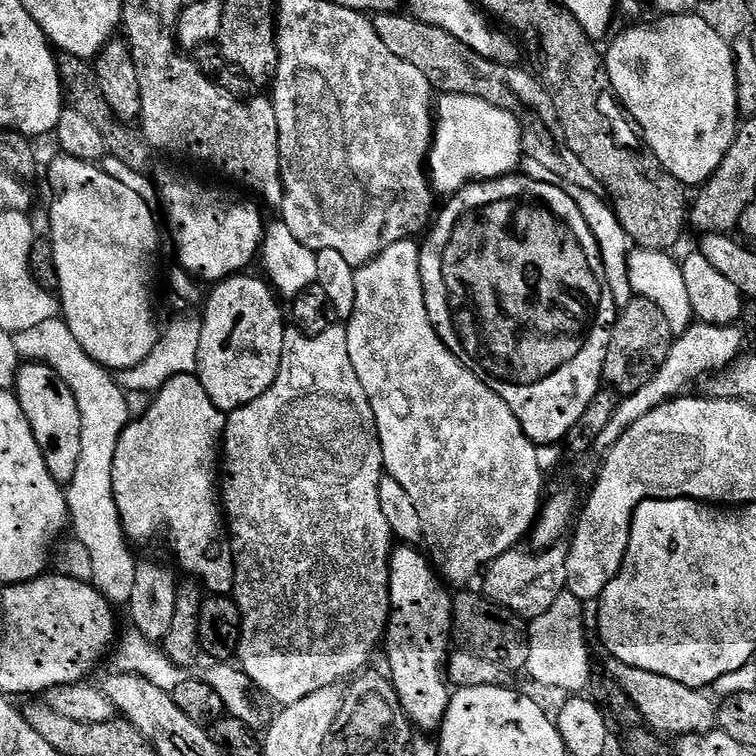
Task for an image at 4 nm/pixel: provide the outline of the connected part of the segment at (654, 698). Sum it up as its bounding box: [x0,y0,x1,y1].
[605,658,718,738]

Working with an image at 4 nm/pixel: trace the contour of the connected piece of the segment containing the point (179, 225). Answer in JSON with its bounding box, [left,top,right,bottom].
[158,176,266,282]

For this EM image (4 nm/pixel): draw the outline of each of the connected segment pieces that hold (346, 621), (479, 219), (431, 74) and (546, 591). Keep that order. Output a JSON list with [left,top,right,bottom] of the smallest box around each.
[[222,324,394,705],[420,174,618,446],[371,11,601,192],[483,542,568,622]]

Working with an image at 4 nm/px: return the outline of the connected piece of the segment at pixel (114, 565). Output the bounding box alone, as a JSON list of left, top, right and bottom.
[12,318,138,606]

